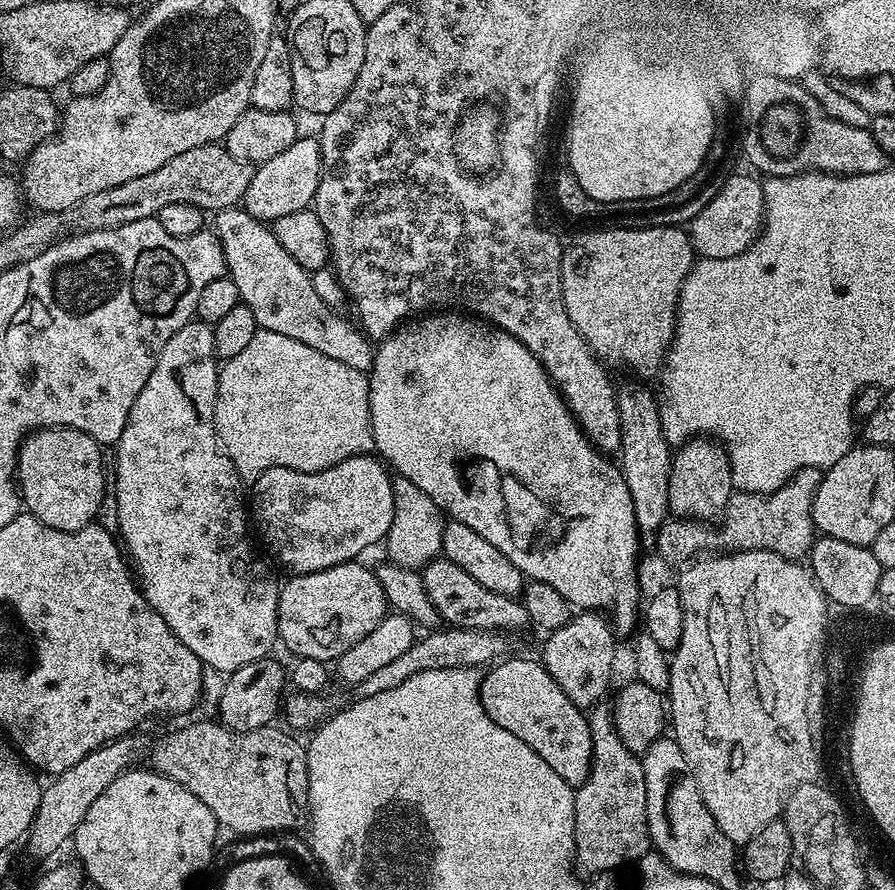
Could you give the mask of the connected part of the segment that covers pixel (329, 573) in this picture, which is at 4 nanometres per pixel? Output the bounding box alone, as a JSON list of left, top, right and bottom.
[278,562,390,662]

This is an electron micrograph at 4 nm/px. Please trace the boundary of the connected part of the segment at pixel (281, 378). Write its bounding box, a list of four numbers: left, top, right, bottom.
[216,329,373,482]

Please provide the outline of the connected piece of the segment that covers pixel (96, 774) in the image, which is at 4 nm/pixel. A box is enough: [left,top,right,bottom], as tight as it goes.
[26,734,146,856]

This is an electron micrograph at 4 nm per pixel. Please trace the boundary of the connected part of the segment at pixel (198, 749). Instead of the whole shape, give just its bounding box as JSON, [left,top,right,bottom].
[150,720,308,837]

